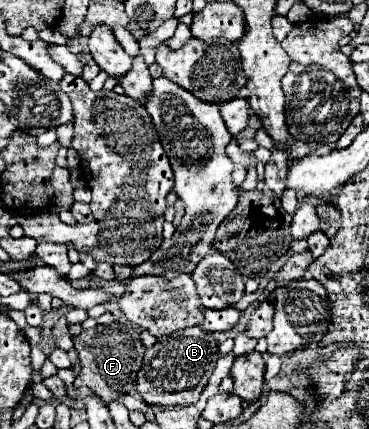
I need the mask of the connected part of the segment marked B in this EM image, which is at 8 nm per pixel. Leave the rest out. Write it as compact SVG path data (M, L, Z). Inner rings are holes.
M201 326L185 328L181 332L159 338L147 352L143 368L137 374L135 390L147 404L159 406L191 406L199 400L203 388L209 384L209 376L219 358L219 344L211 332Z

